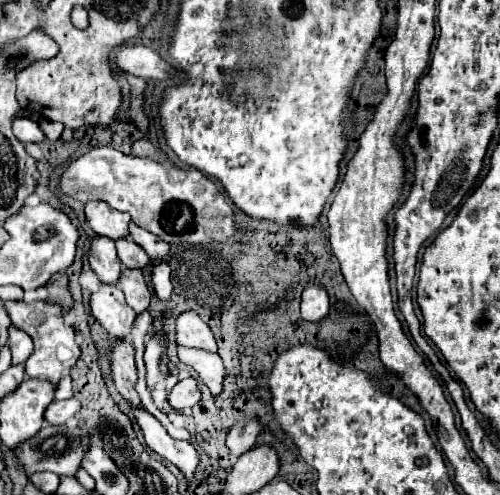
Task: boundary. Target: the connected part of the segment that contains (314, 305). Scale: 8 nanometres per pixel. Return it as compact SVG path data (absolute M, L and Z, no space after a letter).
M306 285L302 293L302 319L320 323L322 319L328 317L328 311L330 311L330 303L326 291L318 285Z

